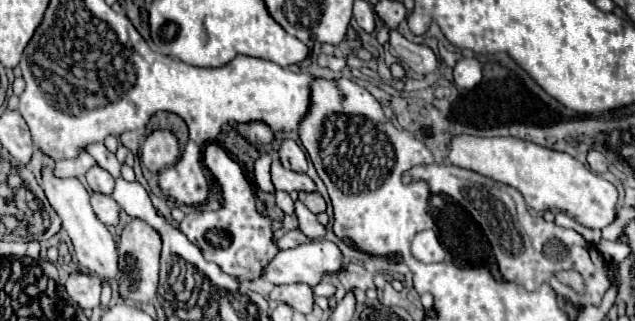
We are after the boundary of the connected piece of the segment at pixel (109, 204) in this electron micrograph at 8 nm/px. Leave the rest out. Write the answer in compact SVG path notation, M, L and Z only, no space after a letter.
M95 193L91 197L91 207L93 207L93 211L101 223L105 223L107 227L117 225L117 203L109 195Z

